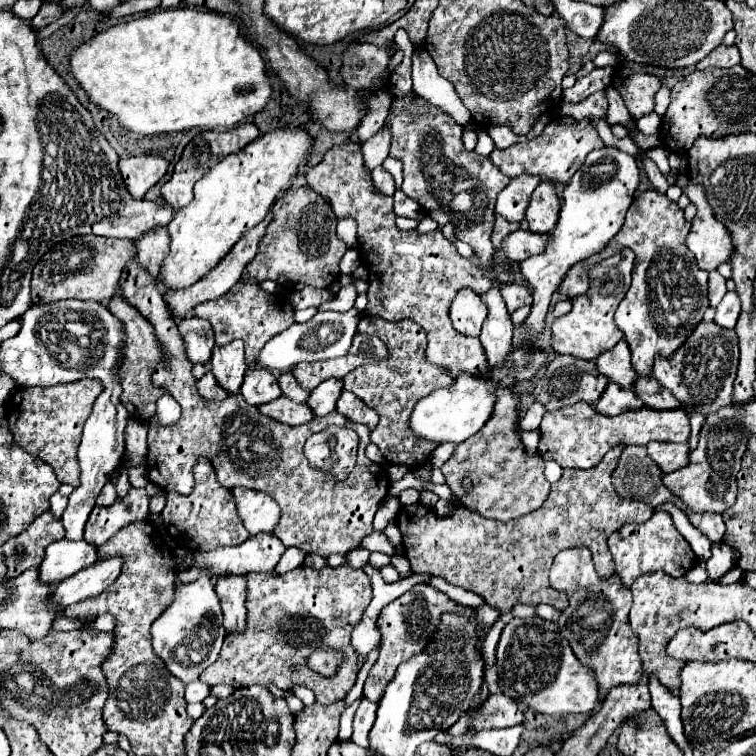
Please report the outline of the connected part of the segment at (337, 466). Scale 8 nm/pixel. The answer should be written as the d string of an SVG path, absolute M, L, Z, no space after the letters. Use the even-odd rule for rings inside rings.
M326 427L320 433L314 433L306 445L304 455L312 467L330 471L338 481L346 481L350 471L356 465L358 451L358 435L348 427ZM336 437L334 449L328 445L328 439Z

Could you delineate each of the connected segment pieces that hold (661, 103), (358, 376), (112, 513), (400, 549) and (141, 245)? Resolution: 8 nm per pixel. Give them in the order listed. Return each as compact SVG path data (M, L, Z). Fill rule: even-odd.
M662 85L662 87L660 87L660 91L656 93L656 107L654 107L654 111L662 117L662 115L666 113L668 105L670 105L670 87Z
M364 315L358 323L358 331L378 335L388 345L390 357L382 363L370 363L370 365L364 365L364 367L350 371L344 377L344 389L352 391L366 405L370 405L372 409L378 411L380 421L378 421L376 429L372 431L370 439L372 439L374 445L380 447L380 453L384 455L384 459L392 465L404 463L410 469L414 469L414 467L418 467L418 465L422 465L430 459L430 453L434 451L436 445L428 443L424 439L412 437L412 431L408 427L410 411L414 409L414 403L420 397L430 395L438 387L450 387L454 379L444 369L440 369L438 365L432 365L432 363L426 361L426 357L424 357L426 333L414 321L402 319L402 321L392 323L392 321L386 321L386 319L380 319L380 317Z
M130 489L130 493L108 505L108 507L94 507L90 513L90 519L84 529L84 541L88 541L94 547L104 545L110 537L114 537L124 525L136 521L136 519L146 519L148 515L148 495L146 489Z
M394 521L386 527L384 535L386 535L386 537L388 537L388 541L394 545L394 549L396 549L396 553L394 553L394 555L404 557L404 545L402 545L402 541L400 541L400 531L398 531L398 525L396 525Z
M162 227L158 231L150 231L148 235L142 235L136 245L138 245L140 265L154 277L156 283L160 283L162 261L166 259L168 247L170 247L170 235L168 235L166 227Z

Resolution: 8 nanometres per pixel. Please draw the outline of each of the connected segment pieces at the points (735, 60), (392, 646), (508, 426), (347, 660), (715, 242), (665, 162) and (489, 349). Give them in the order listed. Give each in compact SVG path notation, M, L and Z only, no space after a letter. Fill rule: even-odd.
M718 45L706 59L698 61L698 69L706 69L706 67L734 67L740 63L740 55L738 55L738 49L732 45L732 47L726 47L726 45Z
M422 583L414 585L408 593L394 599L394 603L388 603L386 609L382 609L382 615L378 615L378 631L382 635L382 641L380 641L380 649L378 649L378 659L372 665L368 679L364 683L366 699L370 699L374 703L378 703L382 699L382 691L388 687L390 679L394 679L394 671L398 669L398 665L404 663L406 659L418 655L418 651L426 649L426 643L430 643L430 635L436 631L438 619L444 613L464 615L470 621L476 619L476 611L472 607L458 605L452 599L448 599L448 595L444 595L442 591L434 589L432 585L422 585Z
M498 387L494 415L490 415L486 427L482 427L478 435L466 439L466 443L460 443L452 457L442 465L448 487L460 497L464 507L478 511L482 517L508 521L526 515L538 509L550 491L550 483L544 479L544 459L540 455L528 457L524 453L524 445L514 431L516 419L518 413L512 393L506 387ZM464 477L470 477L474 483L472 491L468 493L462 489Z
M296 567L284 575L248 575L248 617L246 617L246 631L238 635L226 635L222 651L218 659L200 675L200 681L206 685L232 685L232 687L246 687L246 685L270 685L274 683L278 689L292 689L294 685L310 687L316 695L316 701L322 705L336 703L344 699L350 687L356 681L358 659L354 649L350 647L350 631L362 621L362 615L372 599L370 577L362 569L352 567L324 567L320 571L310 567ZM316 649L332 649L344 655L344 661L338 665L334 677L324 677L310 669L308 657Z
M688 185L684 195L698 207L698 213L692 221L692 229L686 237L686 247L694 253L696 263L704 271L716 269L720 263L728 261L732 255L732 241L726 227L716 221L700 185Z
M656 147L649 150L646 154L657 164L658 168L664 176L669 173L670 167L668 158L670 155L670 150L667 147Z
M492 287L490 291L486 291L486 295L480 295L480 299L486 303L488 307L488 317L482 325L482 333L480 333L480 341L482 347L486 351L486 359L492 367L502 365L512 349L512 321L510 315L506 311L504 299L498 293L498 287Z

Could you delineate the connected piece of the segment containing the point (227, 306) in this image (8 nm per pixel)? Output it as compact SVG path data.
M238 281L226 295L194 307L194 315L200 319L208 319L212 323L218 347L228 345L234 339L242 339L246 345L248 367L256 365L256 359L266 341L270 341L274 335L278 335L280 331L288 329L294 323L294 307L284 295L266 293L258 283L244 283L244 281Z

